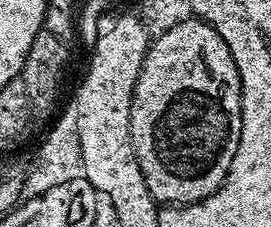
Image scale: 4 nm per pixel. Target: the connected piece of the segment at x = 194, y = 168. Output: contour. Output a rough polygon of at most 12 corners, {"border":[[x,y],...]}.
{"border":[[201,19],[150,43],[130,134],[154,200],[224,183],[242,126],[232,51]]}

